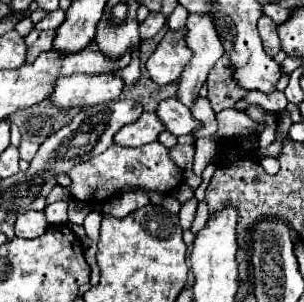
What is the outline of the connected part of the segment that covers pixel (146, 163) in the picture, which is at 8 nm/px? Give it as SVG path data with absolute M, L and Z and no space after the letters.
M154 141L154 143L146 143L142 147L136 147L136 149L110 145L102 155L92 157L92 161L76 165L68 173L68 177L72 179L72 185L70 185L72 195L78 201L84 201L90 205L90 203L102 203L112 193L116 193L116 189L122 189L126 185L134 185L134 187L140 187L146 191L158 191L158 193L166 195L182 183L184 173L170 161L168 149L160 141Z

